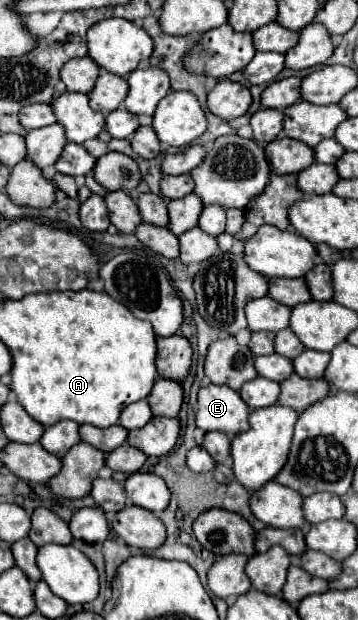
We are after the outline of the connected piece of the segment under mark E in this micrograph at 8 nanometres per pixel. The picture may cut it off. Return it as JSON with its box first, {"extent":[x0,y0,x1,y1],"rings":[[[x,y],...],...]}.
{"extent":[195,385,249,435],"rings":[[[219,385],[201,387],[197,393],[195,423],[203,431],[221,431],[237,435],[249,429],[249,407],[237,391]]]}

